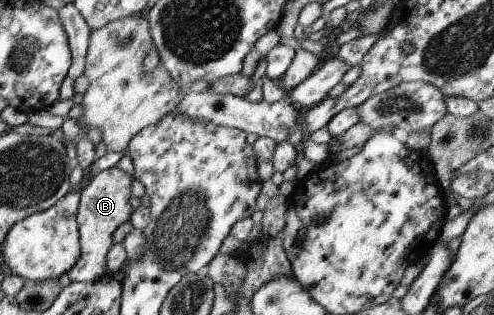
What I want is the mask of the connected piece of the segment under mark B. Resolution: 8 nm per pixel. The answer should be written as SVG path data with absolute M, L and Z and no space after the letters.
M112 166L96 173L82 188L75 217L78 225L80 257L72 265L72 269L67 271L68 279L71 282L92 283L109 274L106 269L106 253L112 245L112 233L120 223L128 221L128 217L133 211L128 203L132 180L131 175Z

